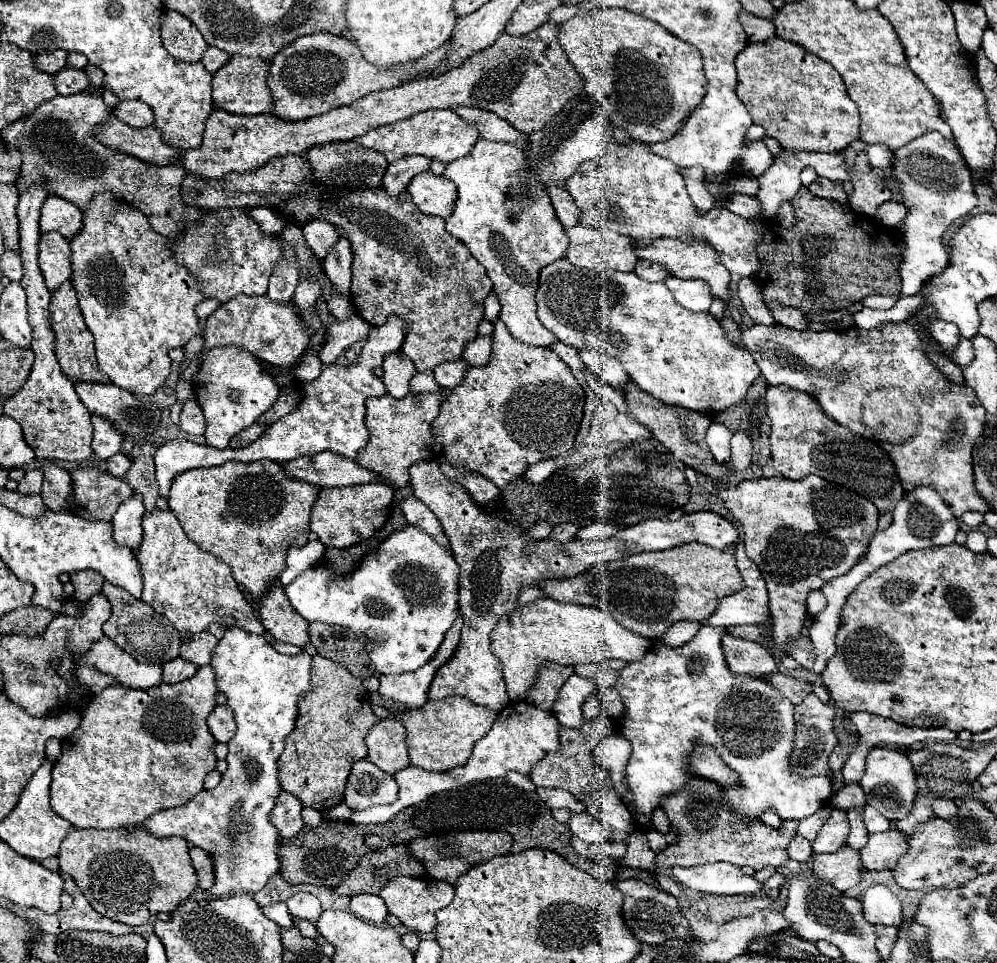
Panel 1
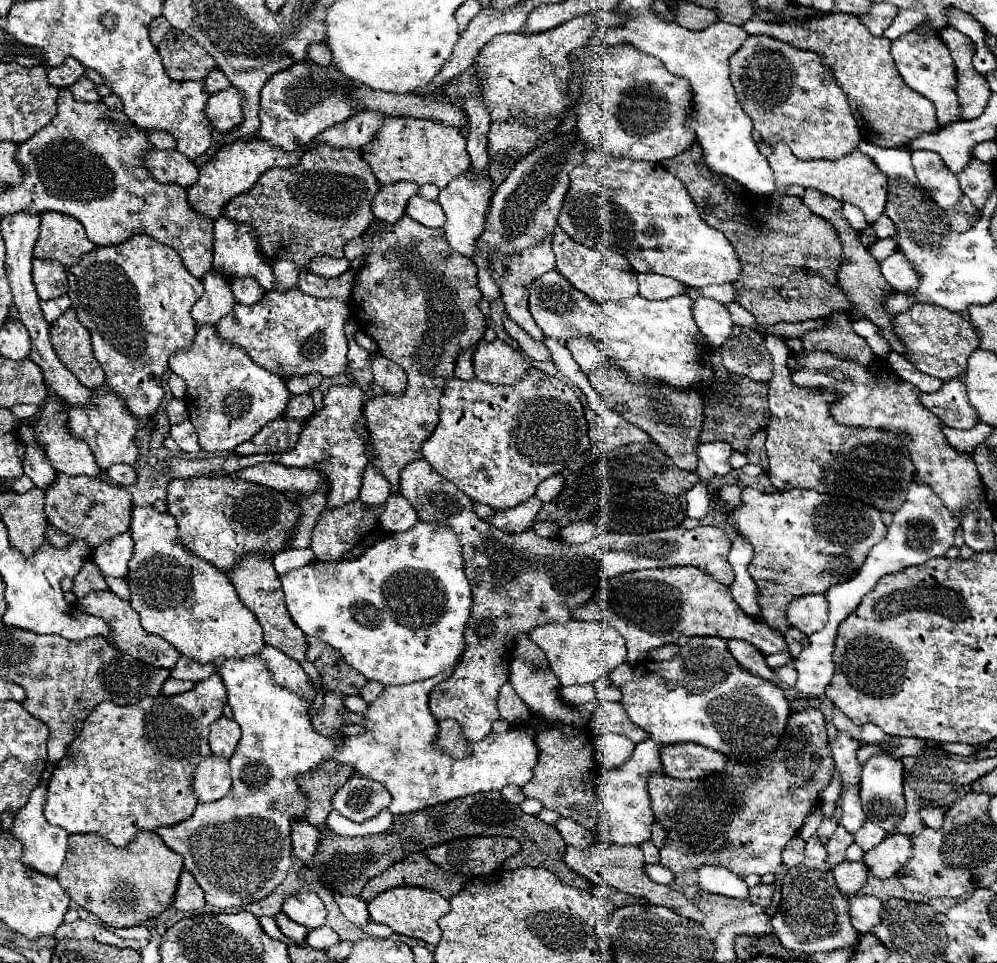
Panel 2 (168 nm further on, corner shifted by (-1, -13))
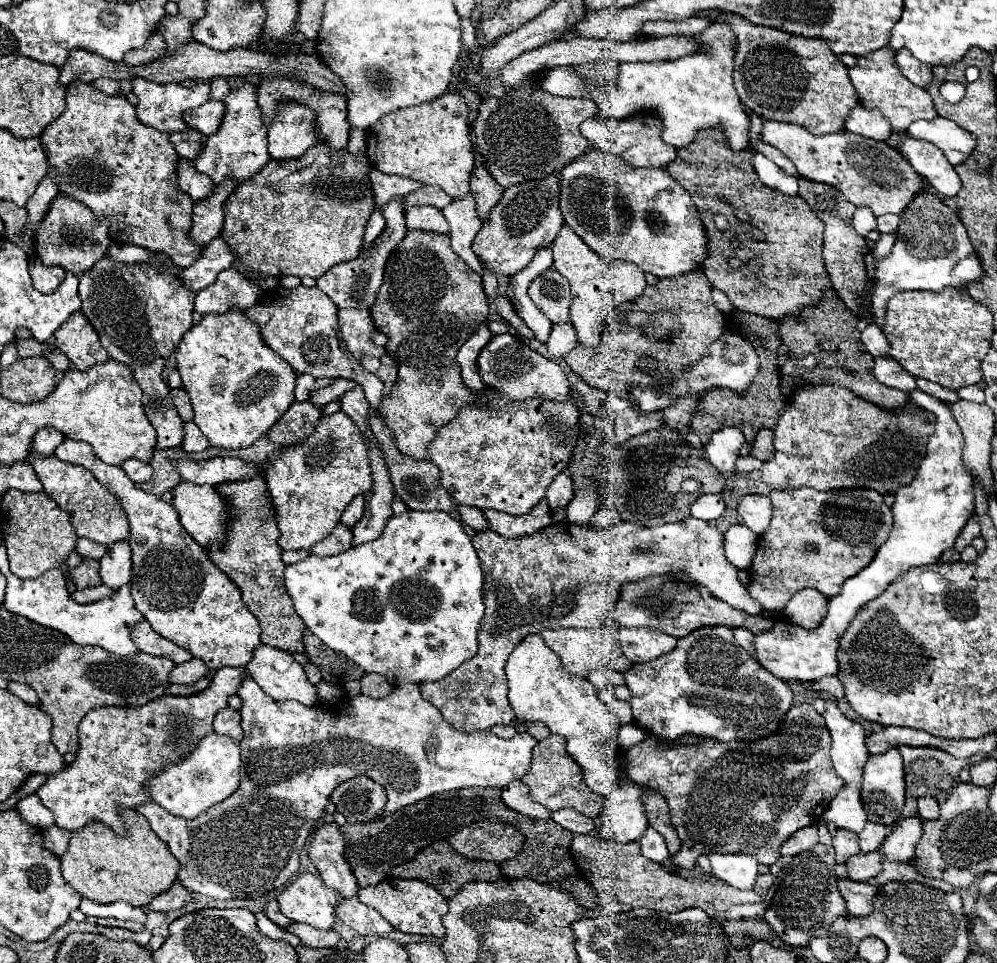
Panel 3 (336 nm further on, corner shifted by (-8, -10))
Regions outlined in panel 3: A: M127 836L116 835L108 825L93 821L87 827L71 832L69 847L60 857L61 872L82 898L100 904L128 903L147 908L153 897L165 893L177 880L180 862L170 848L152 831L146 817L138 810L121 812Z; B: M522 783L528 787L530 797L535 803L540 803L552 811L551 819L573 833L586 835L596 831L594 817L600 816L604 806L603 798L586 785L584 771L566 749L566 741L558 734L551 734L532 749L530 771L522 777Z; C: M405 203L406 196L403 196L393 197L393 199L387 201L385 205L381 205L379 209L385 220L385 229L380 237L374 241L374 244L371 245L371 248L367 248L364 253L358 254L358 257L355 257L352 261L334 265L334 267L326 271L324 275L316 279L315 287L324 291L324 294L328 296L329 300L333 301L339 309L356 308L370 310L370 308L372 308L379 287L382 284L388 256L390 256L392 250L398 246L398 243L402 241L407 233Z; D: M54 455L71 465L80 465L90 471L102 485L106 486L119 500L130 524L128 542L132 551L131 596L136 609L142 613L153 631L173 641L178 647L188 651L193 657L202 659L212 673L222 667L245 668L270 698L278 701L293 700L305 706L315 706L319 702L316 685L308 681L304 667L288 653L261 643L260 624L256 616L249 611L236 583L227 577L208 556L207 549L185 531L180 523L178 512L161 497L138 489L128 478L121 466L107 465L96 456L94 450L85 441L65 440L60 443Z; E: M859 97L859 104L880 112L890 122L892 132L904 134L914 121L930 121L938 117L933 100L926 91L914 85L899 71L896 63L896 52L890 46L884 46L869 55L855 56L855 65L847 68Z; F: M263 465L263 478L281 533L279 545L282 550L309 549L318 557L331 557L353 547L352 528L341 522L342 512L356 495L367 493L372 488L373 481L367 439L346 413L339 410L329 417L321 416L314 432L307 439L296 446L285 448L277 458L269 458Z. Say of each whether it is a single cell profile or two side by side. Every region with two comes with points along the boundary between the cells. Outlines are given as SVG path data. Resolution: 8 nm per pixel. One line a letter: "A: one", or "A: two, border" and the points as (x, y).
A: one
B: two, border (553, 812), (560, 808), (571, 807), (591, 819)
C: one
D: two, border (260, 641), (253, 649), (251, 659), (245, 665), (245, 668)
E: one
F: two, border (340, 522), (324, 538), (309, 550)

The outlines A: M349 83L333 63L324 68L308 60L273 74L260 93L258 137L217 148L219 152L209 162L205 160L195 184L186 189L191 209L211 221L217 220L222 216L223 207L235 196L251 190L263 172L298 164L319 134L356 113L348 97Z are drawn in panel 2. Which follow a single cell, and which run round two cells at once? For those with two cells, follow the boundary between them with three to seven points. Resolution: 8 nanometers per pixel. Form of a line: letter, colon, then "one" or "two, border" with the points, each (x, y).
A: two, border (257, 137), (287, 152), (298, 150), (304, 146), (307, 147)

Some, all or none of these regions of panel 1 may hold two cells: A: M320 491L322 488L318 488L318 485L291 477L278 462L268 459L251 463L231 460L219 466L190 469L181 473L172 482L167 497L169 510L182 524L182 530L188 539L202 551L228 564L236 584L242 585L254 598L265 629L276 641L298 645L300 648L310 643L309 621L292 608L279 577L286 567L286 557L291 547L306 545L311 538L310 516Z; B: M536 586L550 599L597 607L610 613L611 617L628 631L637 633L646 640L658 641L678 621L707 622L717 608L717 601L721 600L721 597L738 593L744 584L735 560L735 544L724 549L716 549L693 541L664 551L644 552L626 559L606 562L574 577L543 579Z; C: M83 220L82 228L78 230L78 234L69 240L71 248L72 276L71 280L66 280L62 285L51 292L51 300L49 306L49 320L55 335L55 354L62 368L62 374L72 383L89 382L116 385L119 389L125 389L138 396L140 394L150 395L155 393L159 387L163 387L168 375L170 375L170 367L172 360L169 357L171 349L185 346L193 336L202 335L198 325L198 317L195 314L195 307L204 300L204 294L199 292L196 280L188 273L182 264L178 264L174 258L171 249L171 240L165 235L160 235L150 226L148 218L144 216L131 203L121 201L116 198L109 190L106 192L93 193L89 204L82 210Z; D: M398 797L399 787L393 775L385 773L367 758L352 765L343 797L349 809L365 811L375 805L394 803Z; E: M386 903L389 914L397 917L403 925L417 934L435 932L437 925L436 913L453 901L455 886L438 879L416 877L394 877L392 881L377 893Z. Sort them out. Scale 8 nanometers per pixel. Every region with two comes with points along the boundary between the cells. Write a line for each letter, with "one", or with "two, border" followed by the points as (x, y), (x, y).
A: two, border (278, 580), (265, 592), (255, 603)
B: one
C: two, border (71, 280), (79, 311), (92, 335), (97, 365), (111, 381)
D: one
E: one

